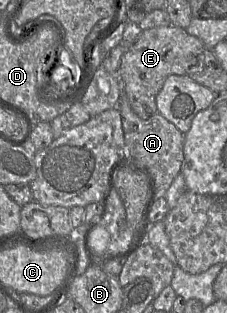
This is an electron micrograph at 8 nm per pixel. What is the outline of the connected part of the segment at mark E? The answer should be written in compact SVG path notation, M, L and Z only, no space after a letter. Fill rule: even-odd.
M173 25L143 30L138 39L127 48L121 58L118 78L123 86L123 94L129 100L133 111L147 120L158 113L156 96L169 75L187 75L185 61L193 53L203 53L204 43L190 35L184 28Z

